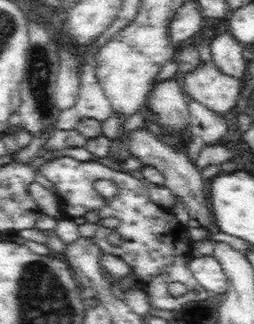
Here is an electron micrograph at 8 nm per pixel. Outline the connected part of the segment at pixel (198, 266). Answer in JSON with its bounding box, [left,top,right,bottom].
[189,257,228,294]

